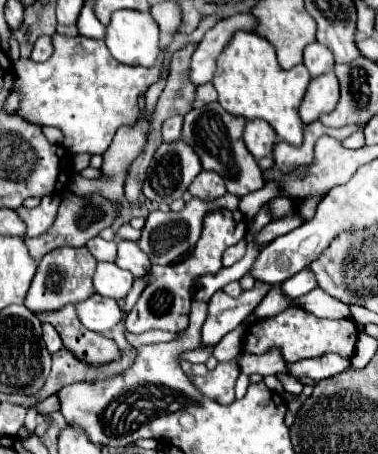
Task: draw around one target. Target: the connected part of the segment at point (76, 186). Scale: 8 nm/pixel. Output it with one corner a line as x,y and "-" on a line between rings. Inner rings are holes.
140,117
134,127
122,127
116,133
110,149
104,153
104,165
100,171
106,177
96,181
84,179
84,177
72,177
70,189
76,195
90,195
100,191
102,195
108,195
108,199
120,203
124,197
126,171
130,163
142,153
146,145
148,129
150,129
150,119
144,119
144,117

